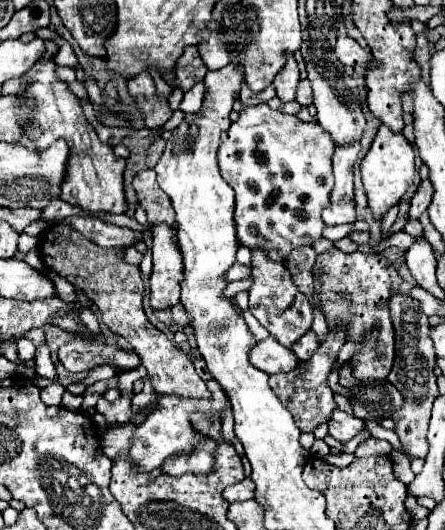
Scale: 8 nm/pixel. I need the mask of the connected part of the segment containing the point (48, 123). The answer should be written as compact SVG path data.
M46 40L44 62L32 66L28 74L22 78L26 80L26 90L18 92L18 96L32 98L36 102L36 114L32 114L32 122L24 126L24 136L34 142L36 150L46 150L54 140L66 140L70 148L70 158L66 164L66 176L62 182L60 200L82 208L88 214L110 212L110 214L124 214L128 210L126 196L124 196L124 168L126 160L118 158L112 146L102 144L94 126L86 120L84 110L80 106L78 96L56 76L56 62L54 56L58 54L58 44Z

